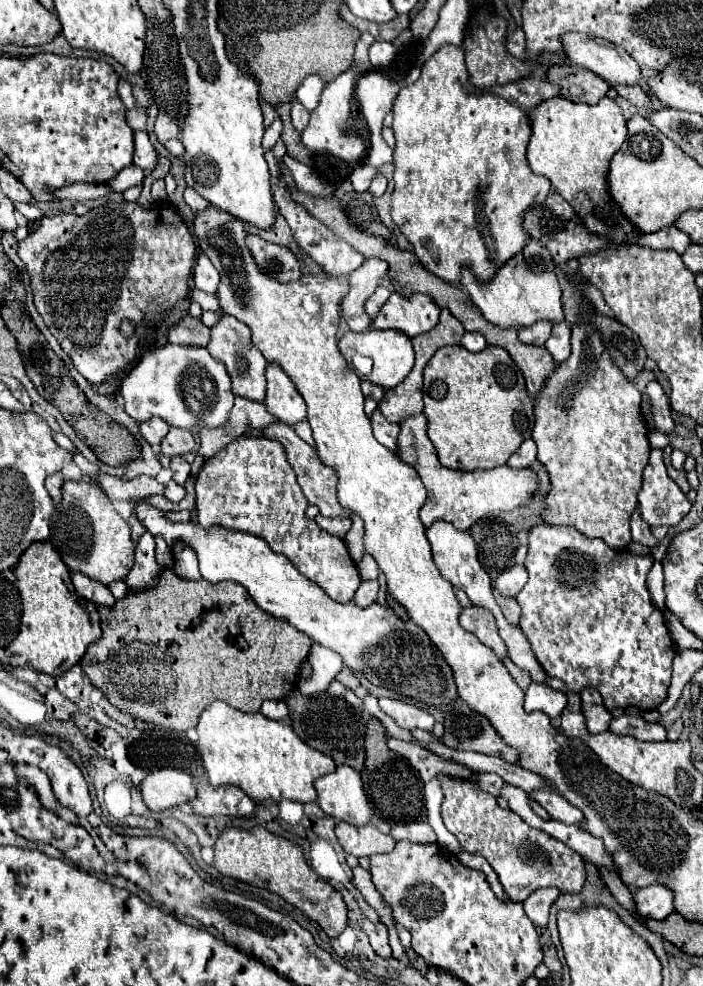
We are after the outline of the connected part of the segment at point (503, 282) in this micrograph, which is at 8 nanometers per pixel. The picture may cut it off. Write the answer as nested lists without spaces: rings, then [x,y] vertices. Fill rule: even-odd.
[[[530,240],[528,246],[512,260],[508,260],[494,280],[488,284],[480,284],[470,270],[462,270],[462,286],[470,294],[472,302],[480,308],[484,318],[502,328],[522,328],[532,326],[540,320],[548,320],[552,324],[564,322],[562,308],[562,288],[558,284],[558,276],[554,272],[554,260],[542,242]]]

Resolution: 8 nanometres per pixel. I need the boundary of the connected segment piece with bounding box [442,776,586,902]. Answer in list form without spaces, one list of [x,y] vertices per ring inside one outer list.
[[[442,776],[442,788],[446,794],[442,804],[446,828],[456,836],[462,850],[488,860],[510,900],[524,902],[528,894],[546,886],[556,886],[562,892],[580,892],[586,882],[586,862],[578,852],[550,834],[530,828],[518,814],[500,808],[492,794],[478,790],[470,782]]]

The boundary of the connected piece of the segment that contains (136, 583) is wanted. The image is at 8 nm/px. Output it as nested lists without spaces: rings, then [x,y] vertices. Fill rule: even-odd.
[[[144,534],[144,542],[138,542],[136,546],[136,564],[126,576],[126,584],[132,590],[144,590],[158,584],[162,568],[158,566],[154,558],[154,538],[150,534]]]

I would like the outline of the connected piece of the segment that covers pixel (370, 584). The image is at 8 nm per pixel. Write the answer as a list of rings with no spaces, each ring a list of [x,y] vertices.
[[[368,580],[368,582],[362,582],[358,592],[356,592],[356,598],[354,602],[358,606],[370,606],[376,602],[376,594],[378,594],[378,580]]]

